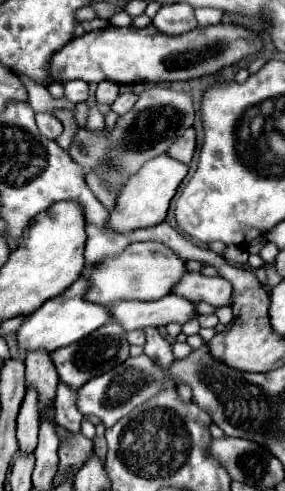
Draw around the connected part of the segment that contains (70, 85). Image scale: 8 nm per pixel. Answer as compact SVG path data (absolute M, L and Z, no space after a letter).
M84 80L64 82L64 88L66 88L66 100L70 100L72 104L86 102L86 98L88 98L88 84Z

